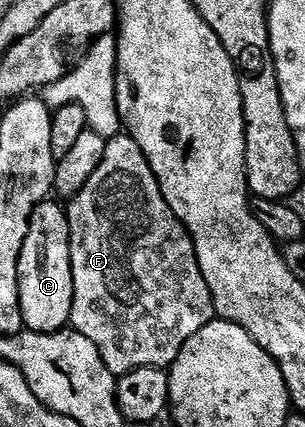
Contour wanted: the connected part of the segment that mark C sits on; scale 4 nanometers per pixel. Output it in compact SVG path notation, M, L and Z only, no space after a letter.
M48 198L33 210L29 234L19 259L19 297L23 326L28 332L62 332L71 323L73 310L73 270L71 231L66 207Z

